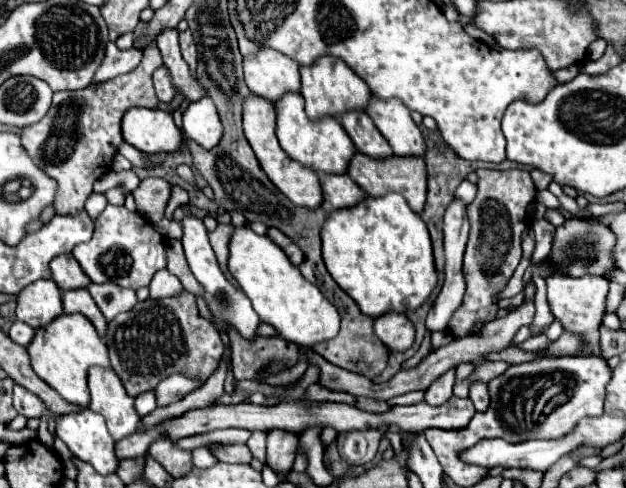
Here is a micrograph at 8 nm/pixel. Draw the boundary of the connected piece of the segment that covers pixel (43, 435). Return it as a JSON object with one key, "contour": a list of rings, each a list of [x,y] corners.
{"contour":[[[47,417],[40,418],[41,423],[38,429],[38,439],[48,448],[53,449],[53,436],[48,431]]]}

